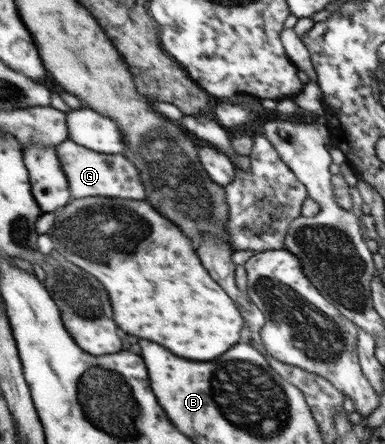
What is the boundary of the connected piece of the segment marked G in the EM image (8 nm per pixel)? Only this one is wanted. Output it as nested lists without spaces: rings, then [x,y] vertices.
[[[70,139],[63,141],[55,148],[61,169],[67,177],[71,200],[85,197],[119,198],[131,201],[143,201],[145,199],[147,191],[141,182],[139,171],[122,153],[115,155],[97,153]]]

